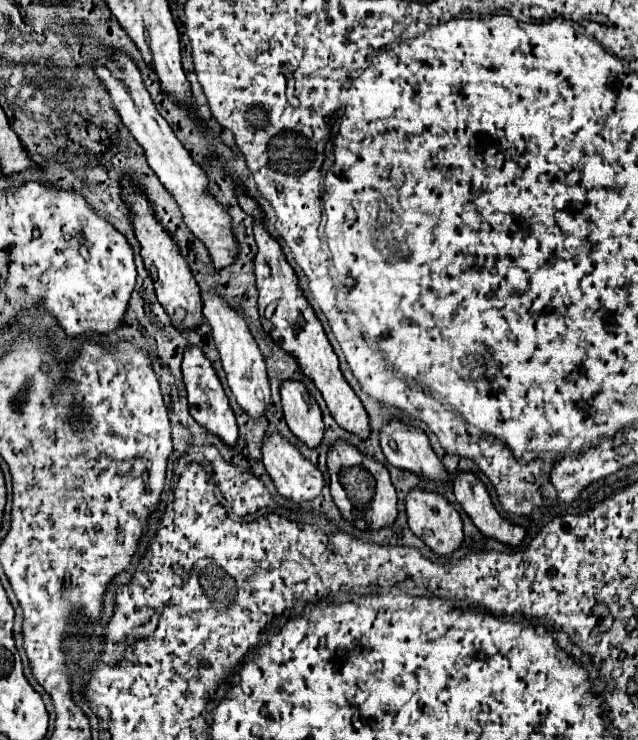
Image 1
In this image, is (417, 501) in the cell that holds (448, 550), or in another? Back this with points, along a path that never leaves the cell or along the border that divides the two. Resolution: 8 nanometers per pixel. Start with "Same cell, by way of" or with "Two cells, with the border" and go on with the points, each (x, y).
Same cell, by way of (440, 525)

